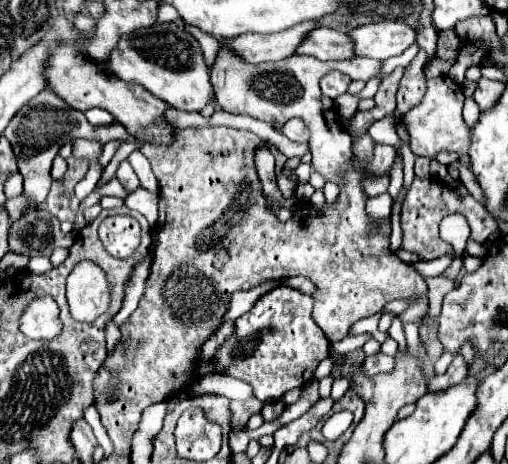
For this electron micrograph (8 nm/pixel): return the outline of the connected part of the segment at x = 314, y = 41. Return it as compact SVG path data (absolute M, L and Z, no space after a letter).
M331 28L311 30L295 48L295 54L307 54L317 60L339 60L355 56L351 54L351 38Z

